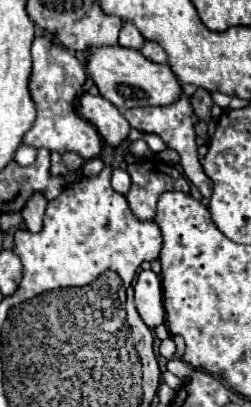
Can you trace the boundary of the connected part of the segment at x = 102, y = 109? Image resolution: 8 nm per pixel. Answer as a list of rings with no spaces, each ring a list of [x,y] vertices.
[[[83,94],[79,98],[79,112],[85,120],[93,122],[93,126],[99,130],[101,138],[117,148],[119,144],[123,144],[129,138],[131,126],[129,122],[123,118],[123,114],[103,96],[91,96],[91,94]]]

